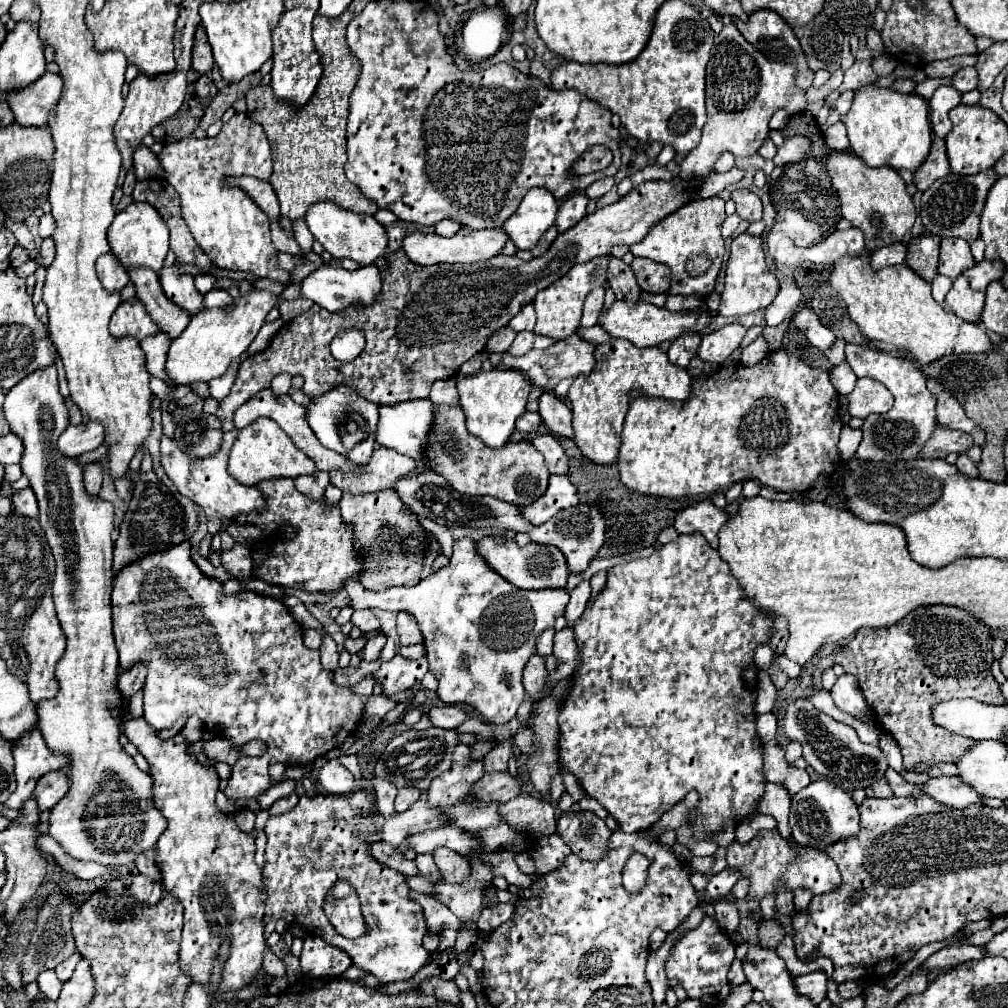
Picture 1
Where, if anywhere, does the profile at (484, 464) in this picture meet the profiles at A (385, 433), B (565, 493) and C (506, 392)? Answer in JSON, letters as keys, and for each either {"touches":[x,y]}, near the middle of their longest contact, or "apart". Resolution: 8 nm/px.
{"A":{"touches":[427,438]},"B":{"touches":[541,494]},"C":{"touches":[476,435]}}

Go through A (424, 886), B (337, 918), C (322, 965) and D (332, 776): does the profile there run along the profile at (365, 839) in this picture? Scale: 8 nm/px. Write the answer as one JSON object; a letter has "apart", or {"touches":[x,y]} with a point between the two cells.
{"A":{"touches":[408,884]},"B":{"touches":[359,905]},"C":{"touches":[333,945]},"D":{"touches":[337,794]}}

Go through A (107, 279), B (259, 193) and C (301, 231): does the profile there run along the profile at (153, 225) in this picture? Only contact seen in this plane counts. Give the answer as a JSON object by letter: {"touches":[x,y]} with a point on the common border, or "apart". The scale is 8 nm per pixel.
{"A":{"touches":[118,259]},"B":"apart","C":"apart"}

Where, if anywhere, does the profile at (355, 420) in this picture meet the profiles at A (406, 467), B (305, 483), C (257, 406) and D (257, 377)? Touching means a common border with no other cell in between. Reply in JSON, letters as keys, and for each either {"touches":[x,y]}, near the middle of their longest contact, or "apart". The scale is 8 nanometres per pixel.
{"A":{"touches":[370,456]},"B":"apart","C":{"touches":[323,444]},"D":{"touches":[350,386]}}

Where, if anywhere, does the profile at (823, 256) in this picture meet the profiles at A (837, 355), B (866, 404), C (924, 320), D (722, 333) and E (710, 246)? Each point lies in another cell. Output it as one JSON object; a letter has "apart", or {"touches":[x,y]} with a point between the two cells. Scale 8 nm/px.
{"A":"apart","B":"apart","C":{"touches":[848,254]},"D":"apart","E":"apart"}

